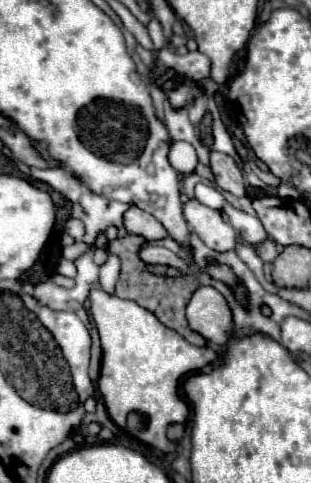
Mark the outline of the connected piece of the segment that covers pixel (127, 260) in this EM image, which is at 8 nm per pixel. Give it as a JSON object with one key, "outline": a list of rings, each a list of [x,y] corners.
{"outline":[[[126,235],[122,239],[114,239],[110,245],[108,245],[108,251],[110,253],[116,253],[122,261],[122,271],[120,271],[120,281],[116,283],[116,295],[122,297],[122,299],[130,299],[130,301],[136,301],[138,305],[146,307],[148,311],[152,311],[166,327],[174,329],[176,333],[180,333],[186,341],[194,343],[194,345],[206,345],[206,339],[202,339],[200,335],[196,335],[190,327],[188,327],[188,321],[186,321],[186,315],[184,315],[184,309],[192,297],[192,293],[200,287],[198,279],[188,273],[188,275],[182,275],[182,277],[176,277],[176,279],[170,279],[170,277],[156,277],[152,273],[148,273],[144,269],[144,263],[140,263],[136,251],[144,245],[144,239],[136,237],[136,235]]]}

